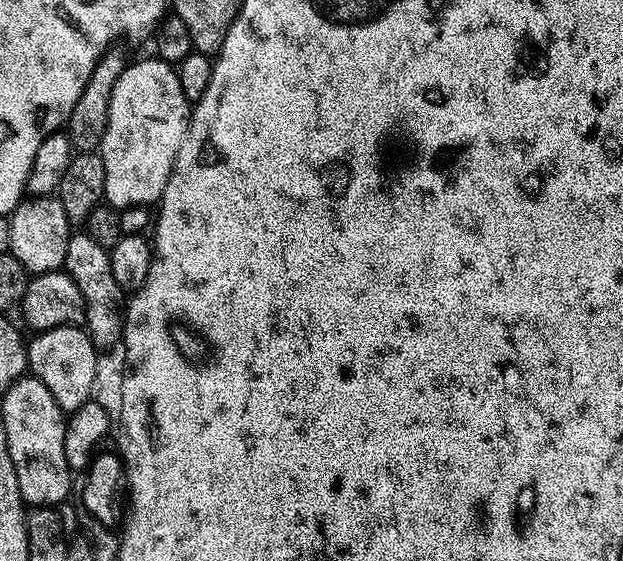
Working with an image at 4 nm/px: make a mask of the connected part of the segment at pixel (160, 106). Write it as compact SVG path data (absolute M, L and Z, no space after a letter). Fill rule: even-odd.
M155 56L133 61L118 76L114 92L110 96L110 116L106 124L104 139L100 141L98 153L106 168L104 202L122 211L127 206L148 206L159 203L166 184L172 175L178 148L188 131L190 103L185 98L180 84L179 73L169 63L161 62Z

